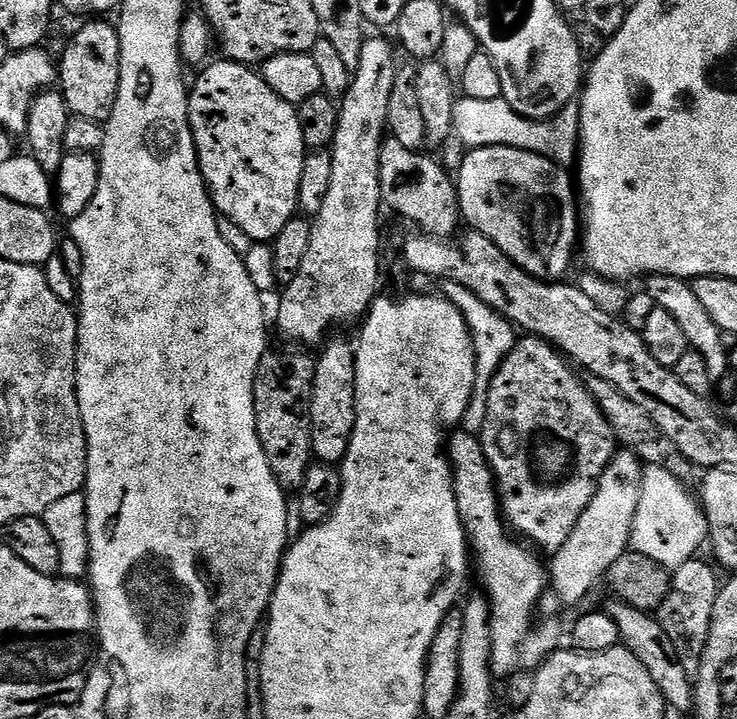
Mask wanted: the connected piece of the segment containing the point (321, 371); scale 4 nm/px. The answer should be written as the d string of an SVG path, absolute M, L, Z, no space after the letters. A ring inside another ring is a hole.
M336 340L333 344L325 343L319 349L320 356L315 357L316 373L312 383L310 398L310 422L312 423L312 454L321 464L339 465L350 446L356 421L356 350L351 343Z

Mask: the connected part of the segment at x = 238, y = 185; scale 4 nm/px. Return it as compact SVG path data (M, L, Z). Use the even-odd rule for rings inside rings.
M227 58L211 64L193 84L191 81L188 93L188 121L196 143L196 157L200 160L200 172L220 216L230 218L230 222L252 241L271 242L298 212L298 182L302 182L306 155L298 111L274 94L274 90L266 86L263 75L249 65L235 64Z

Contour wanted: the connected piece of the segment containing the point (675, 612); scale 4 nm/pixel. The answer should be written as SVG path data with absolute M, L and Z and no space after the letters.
M700 558L688 560L675 569L671 577L672 585L658 610L658 619L662 630L666 630L666 635L670 637L670 642L674 642L674 650L678 650L678 662L682 662L682 670L695 678L702 662L702 650L706 650L706 638L710 634L710 614L714 614L718 579Z

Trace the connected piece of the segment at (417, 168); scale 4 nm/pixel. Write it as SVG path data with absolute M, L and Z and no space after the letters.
M385 139L380 146L380 199L387 211L389 208L397 212L423 235L433 238L455 237L462 228L456 181L453 173L437 157L435 160L424 154L423 151L402 146L402 142L397 140Z

